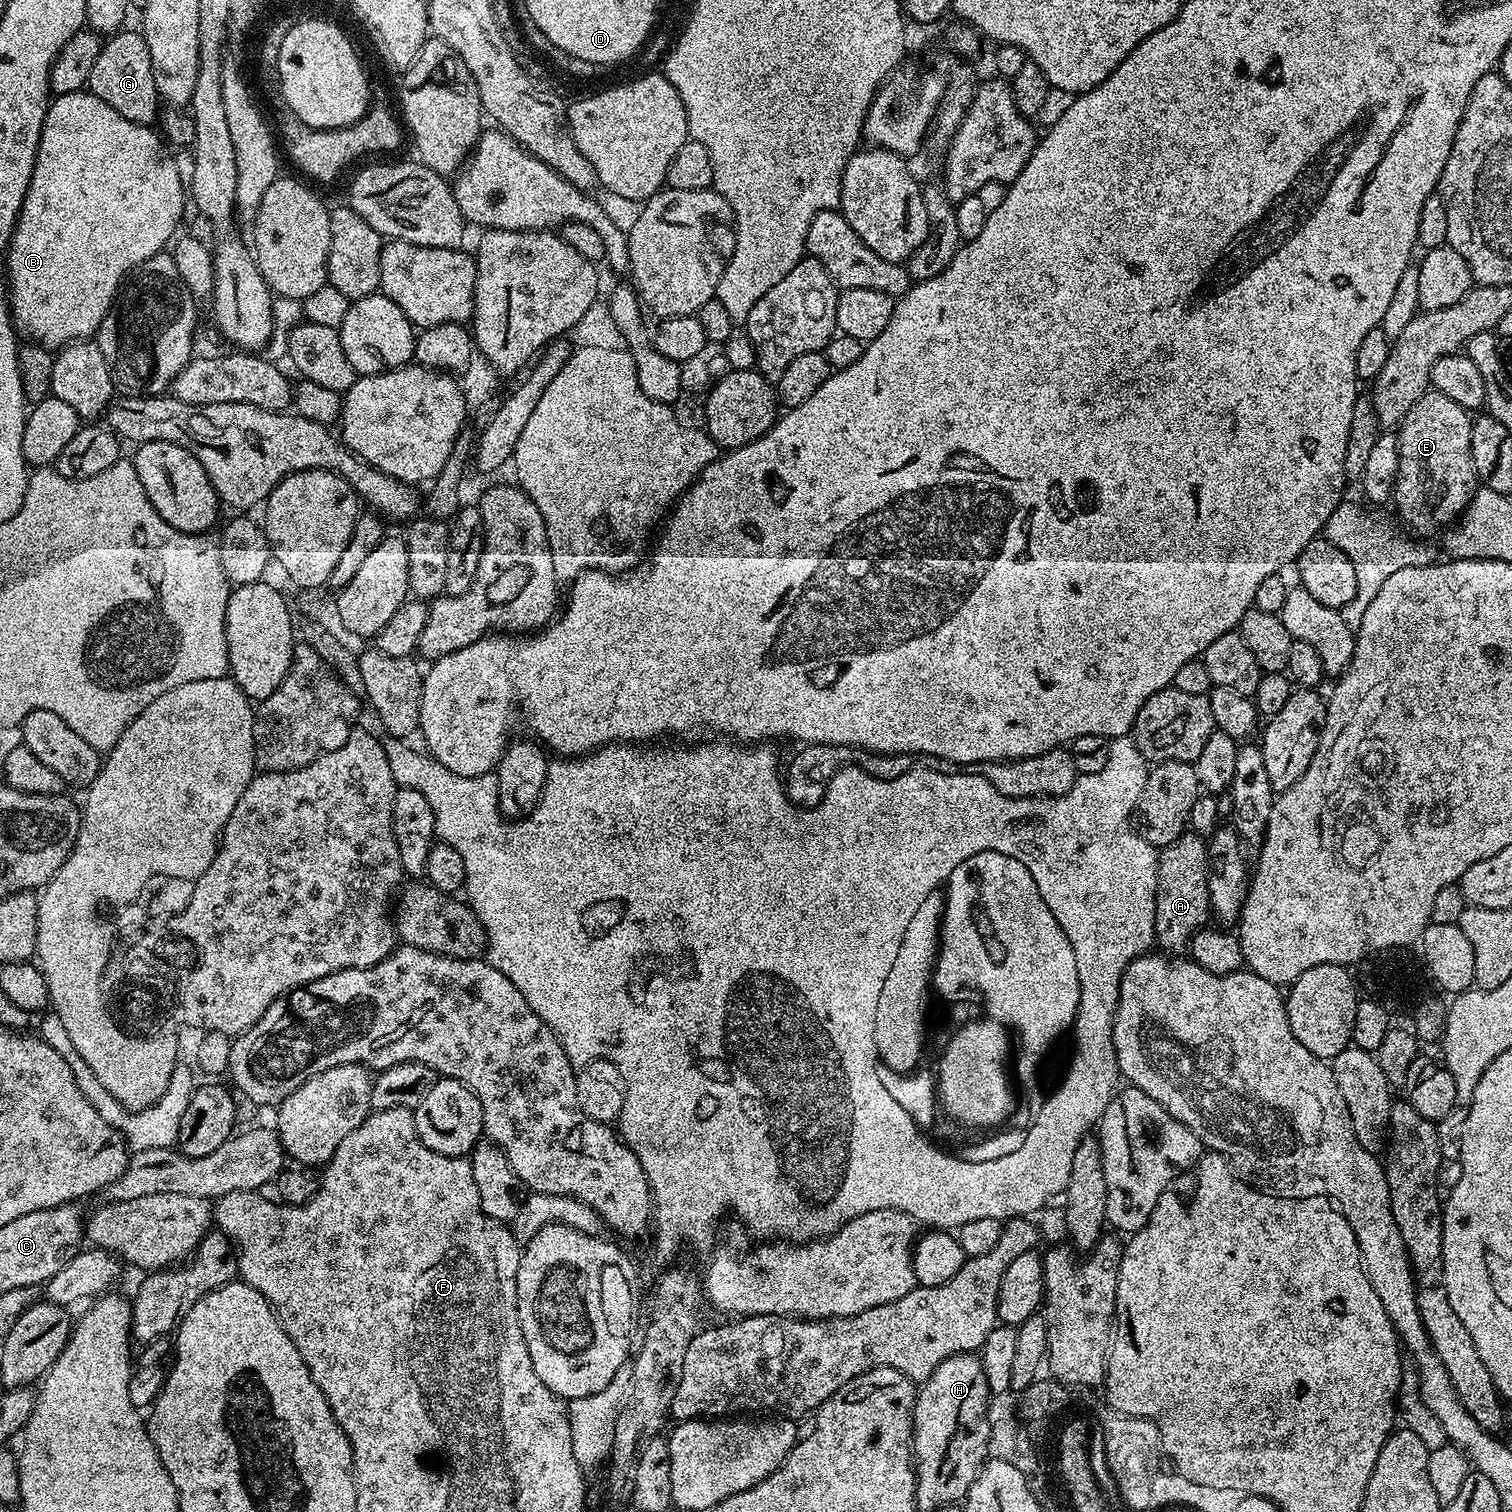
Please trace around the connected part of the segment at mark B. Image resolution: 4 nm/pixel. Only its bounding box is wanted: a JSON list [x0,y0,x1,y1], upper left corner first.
[6,90,186,350]

